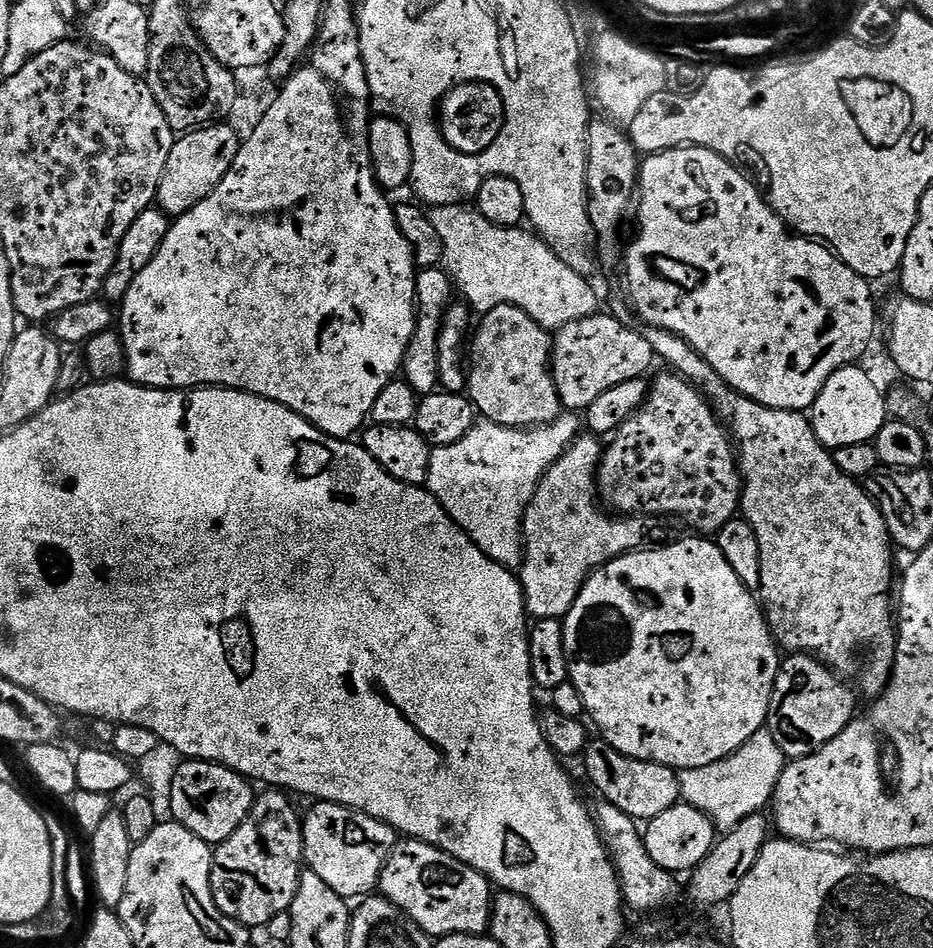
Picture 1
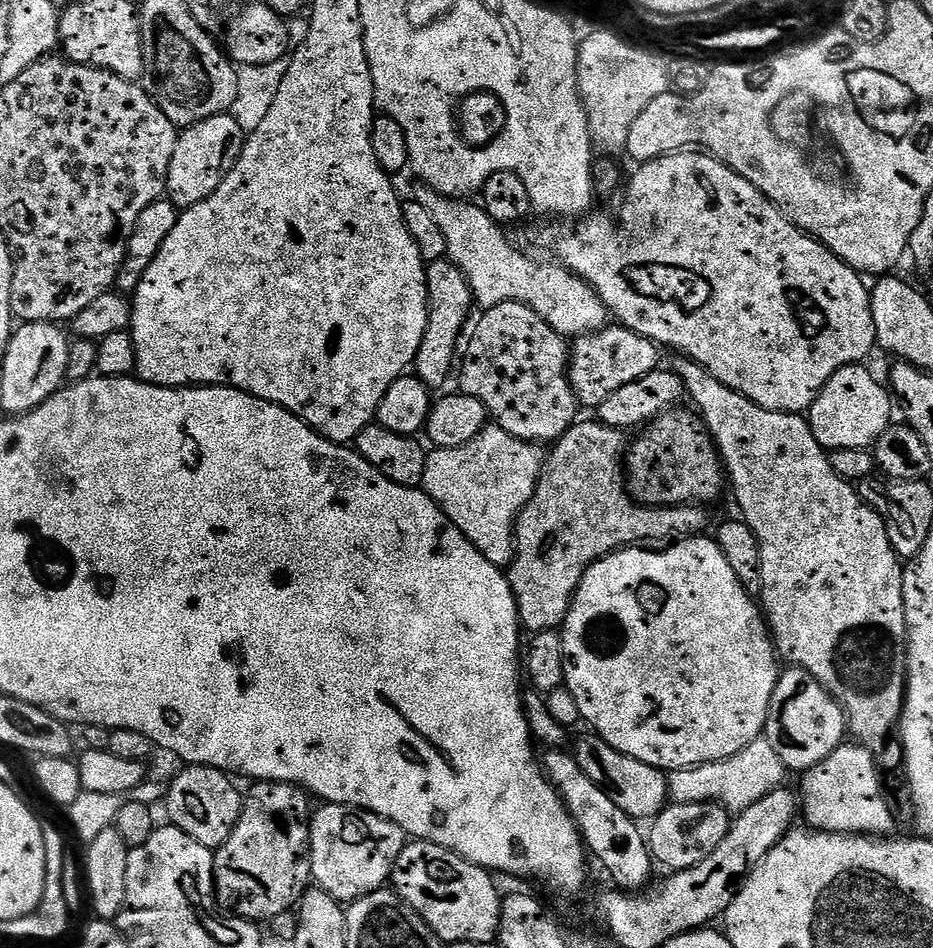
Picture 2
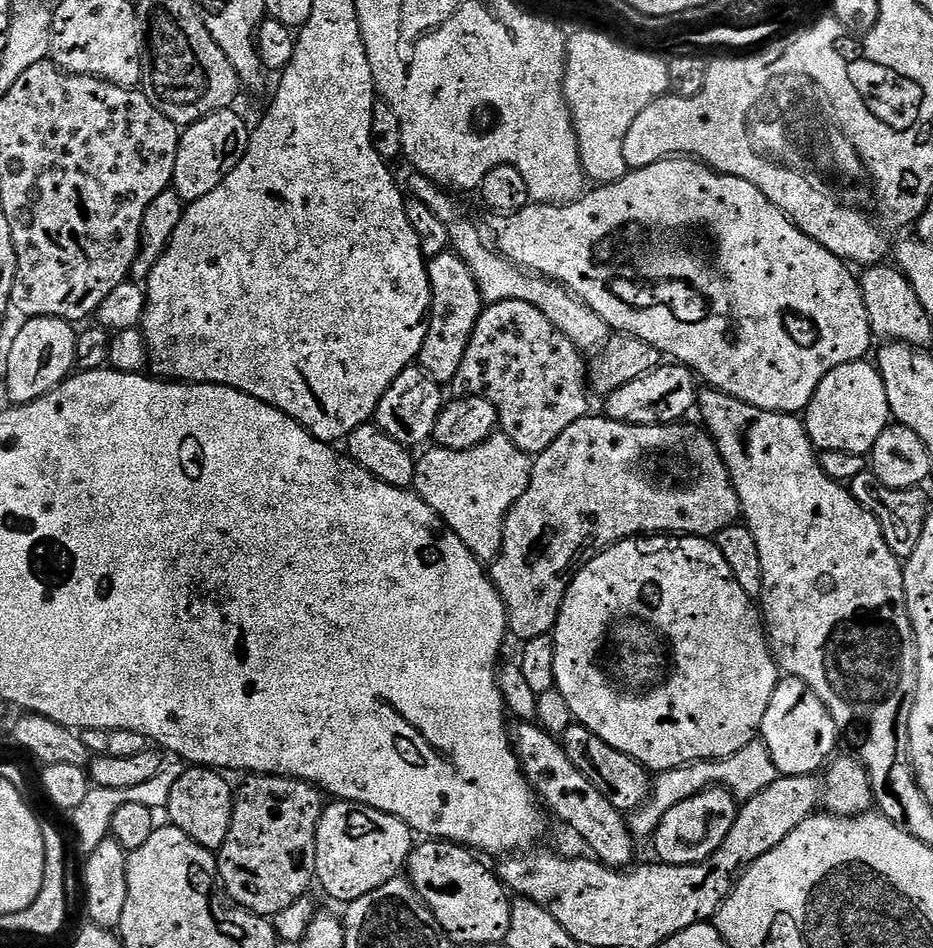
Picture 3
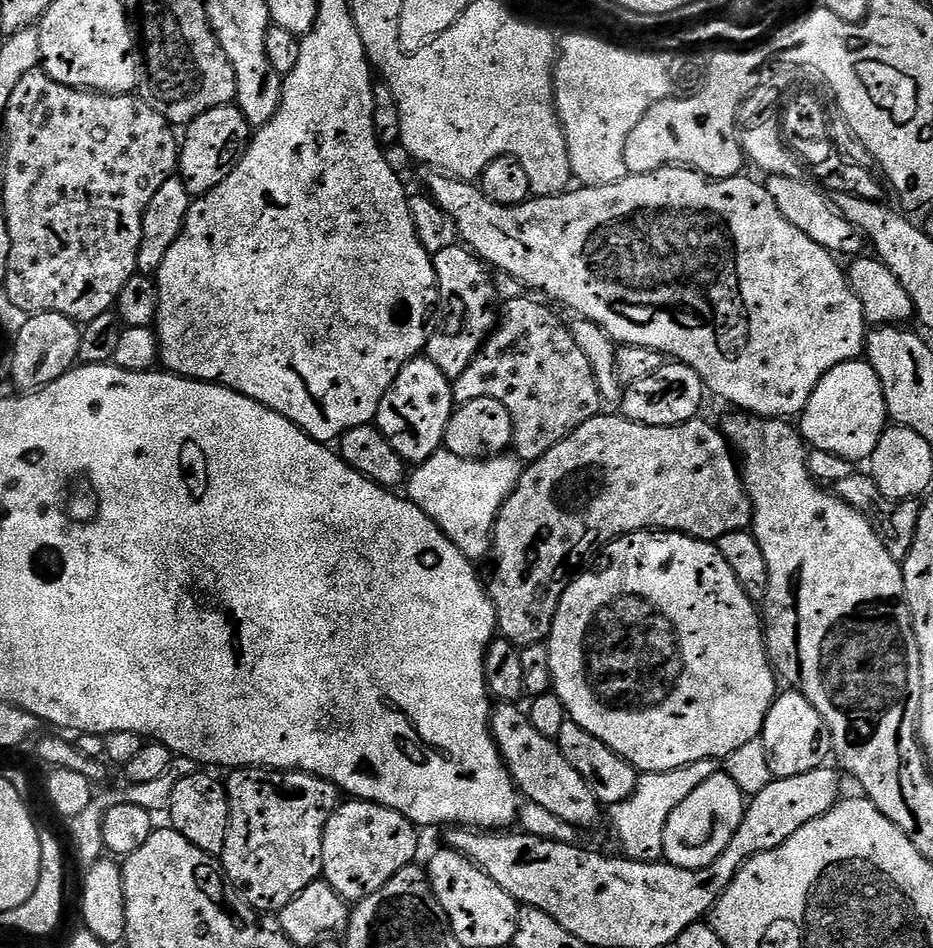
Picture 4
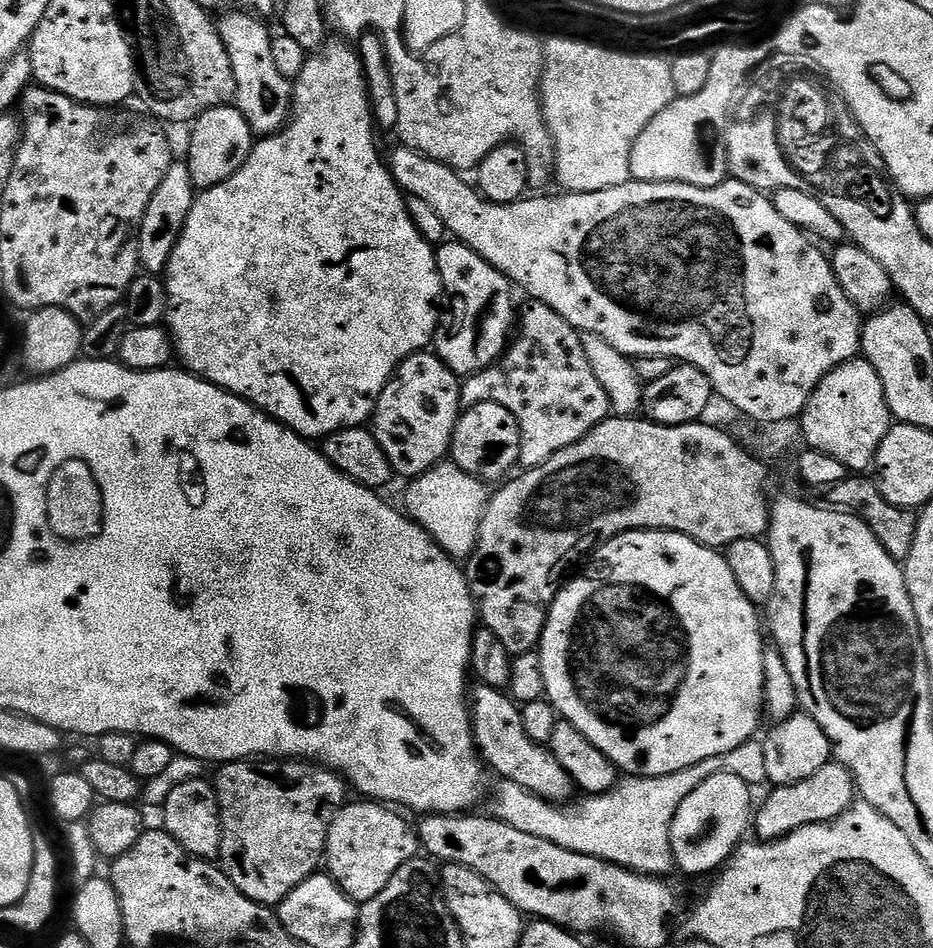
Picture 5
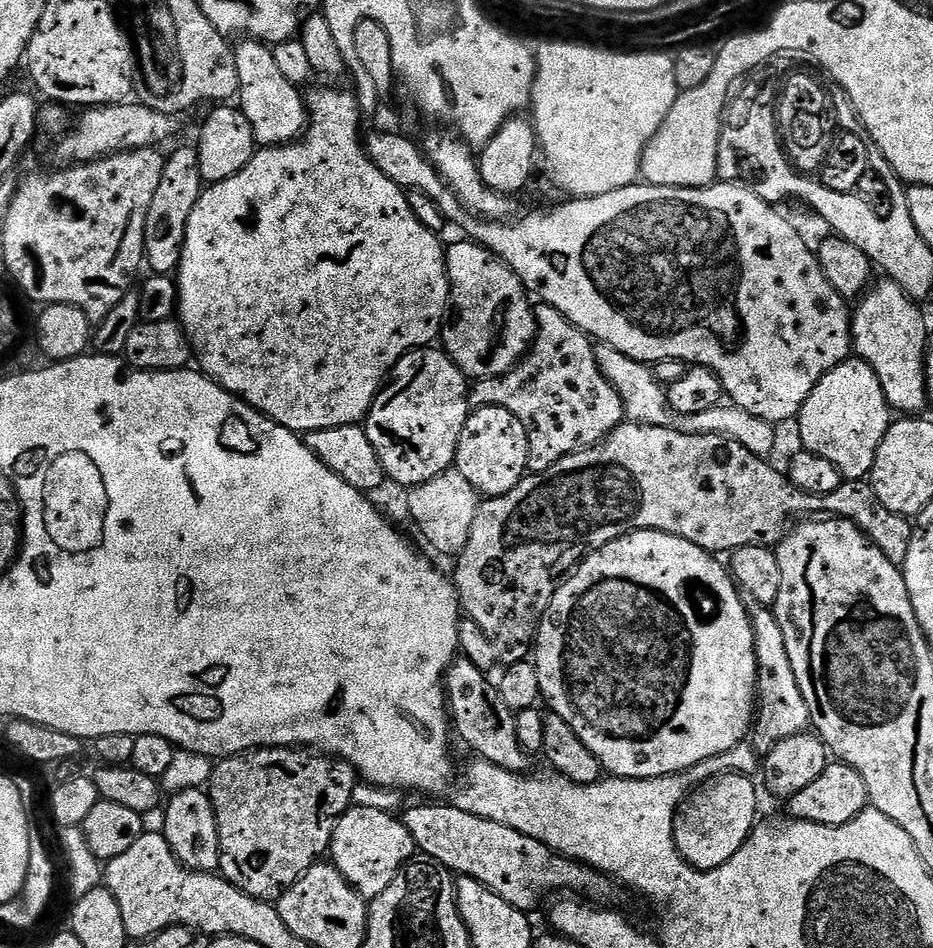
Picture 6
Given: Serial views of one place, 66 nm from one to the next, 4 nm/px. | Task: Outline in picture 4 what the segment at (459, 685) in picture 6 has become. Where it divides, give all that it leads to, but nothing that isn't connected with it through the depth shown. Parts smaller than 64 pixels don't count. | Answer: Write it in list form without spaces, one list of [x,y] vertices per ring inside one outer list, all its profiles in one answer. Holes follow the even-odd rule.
[[[500,702],[492,709],[492,737],[513,782],[525,801],[550,810],[554,818],[571,824],[573,829],[588,828],[600,820],[602,805],[590,790],[586,778],[566,762],[562,750],[555,740],[542,738],[542,733],[530,722],[527,711],[516,702]]]

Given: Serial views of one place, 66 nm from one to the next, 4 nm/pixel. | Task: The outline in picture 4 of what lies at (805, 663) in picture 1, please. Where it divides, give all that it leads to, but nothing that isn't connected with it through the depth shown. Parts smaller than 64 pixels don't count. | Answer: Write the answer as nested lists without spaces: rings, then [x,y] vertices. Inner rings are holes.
[[[795,690],[781,691],[772,701],[766,714],[762,733],[762,746],[766,750],[766,762],[777,780],[794,778],[794,774],[806,774],[815,768],[825,767],[827,756],[833,755],[832,735],[818,710]]]

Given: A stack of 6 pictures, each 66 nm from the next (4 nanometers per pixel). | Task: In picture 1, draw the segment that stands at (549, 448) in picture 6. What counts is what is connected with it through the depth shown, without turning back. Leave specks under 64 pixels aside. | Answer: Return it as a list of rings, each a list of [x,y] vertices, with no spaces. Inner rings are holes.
[[[498,306],[479,317],[466,364],[466,395],[483,419],[507,428],[530,429],[552,424],[562,415],[558,386],[552,377],[553,339],[549,329],[538,326],[518,306]]]

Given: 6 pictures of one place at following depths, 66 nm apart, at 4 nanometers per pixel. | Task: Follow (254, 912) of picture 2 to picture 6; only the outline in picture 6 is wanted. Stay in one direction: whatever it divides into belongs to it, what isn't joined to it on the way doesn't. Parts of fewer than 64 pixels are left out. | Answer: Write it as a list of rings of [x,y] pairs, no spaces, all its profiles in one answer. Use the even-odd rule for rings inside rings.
[[[253,748],[251,752],[241,752],[238,756],[225,756],[212,769],[212,777],[206,789],[214,806],[214,814],[218,822],[218,838],[220,839],[220,872],[225,880],[238,890],[242,890],[248,896],[265,902],[279,901],[280,895],[294,882],[298,882],[321,859],[320,856],[329,851],[332,846],[332,835],[336,829],[336,823],[340,815],[353,807],[352,795],[354,786],[358,783],[358,777],[345,760],[329,758],[323,754],[309,754],[304,750],[294,748]]]

